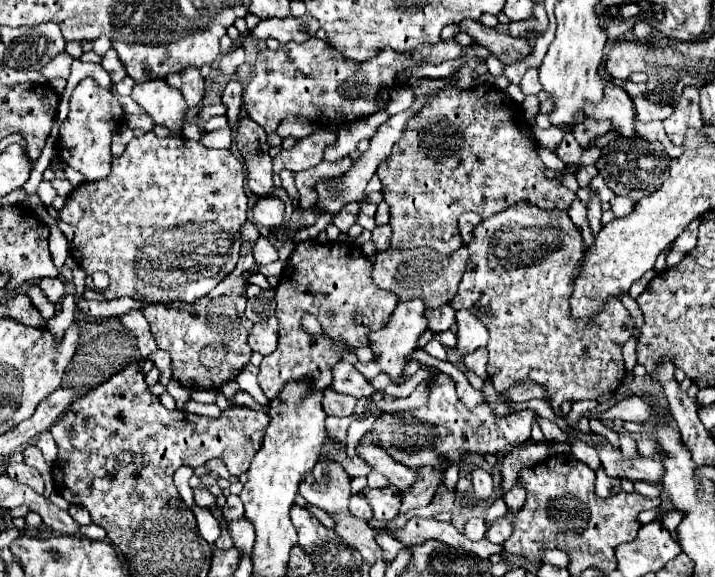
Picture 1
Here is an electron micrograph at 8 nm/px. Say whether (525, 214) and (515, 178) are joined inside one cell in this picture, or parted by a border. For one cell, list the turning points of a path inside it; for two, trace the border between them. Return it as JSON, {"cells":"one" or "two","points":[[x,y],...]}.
{"cells":"two","points":[[483,219],[491,219],[492,216],[508,208],[516,207],[516,204],[521,203],[533,204],[533,207],[538,207],[539,211],[567,211]]}

